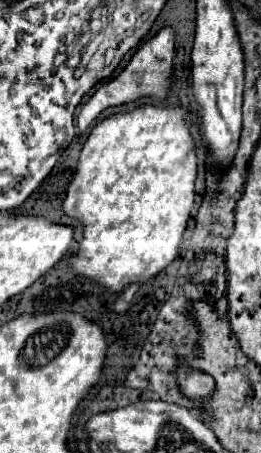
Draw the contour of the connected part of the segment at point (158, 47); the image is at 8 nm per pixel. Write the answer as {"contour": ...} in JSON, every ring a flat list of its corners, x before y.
{"contour":[[165,26,161,28,153,38,145,40,137,52,131,56,127,66,115,76,105,80,95,94,89,96,89,100,83,104,79,116,77,116,77,126,81,132,89,128,89,124,109,106,117,106,123,102,131,102,141,96,159,96,163,98,169,90,169,78,171,78,171,62,173,62,173,28]]}

